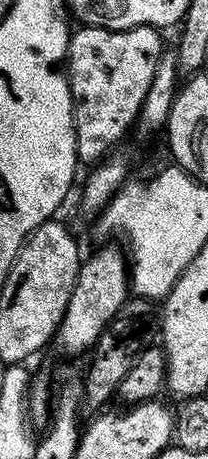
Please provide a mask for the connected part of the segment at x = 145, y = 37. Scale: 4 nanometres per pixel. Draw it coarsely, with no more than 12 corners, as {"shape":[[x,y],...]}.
{"shape":[[80,25],[65,74],[80,163],[134,127],[165,43]]}

